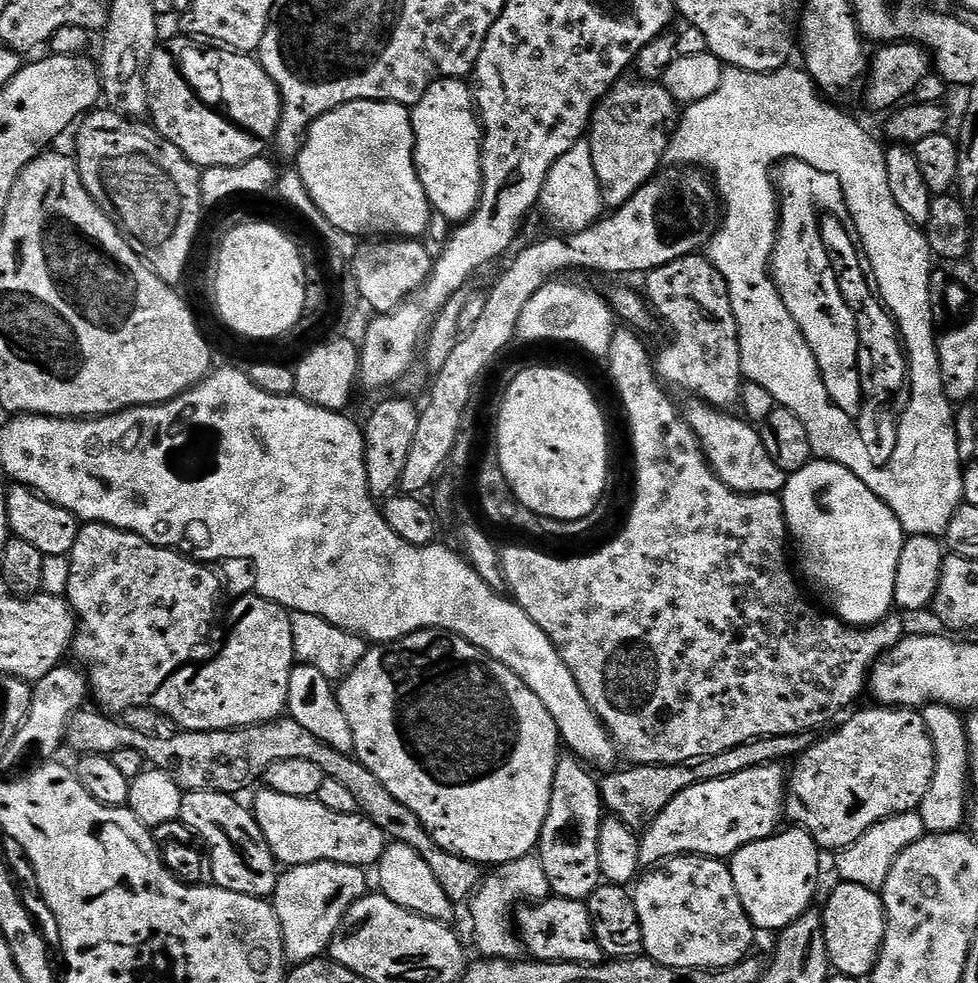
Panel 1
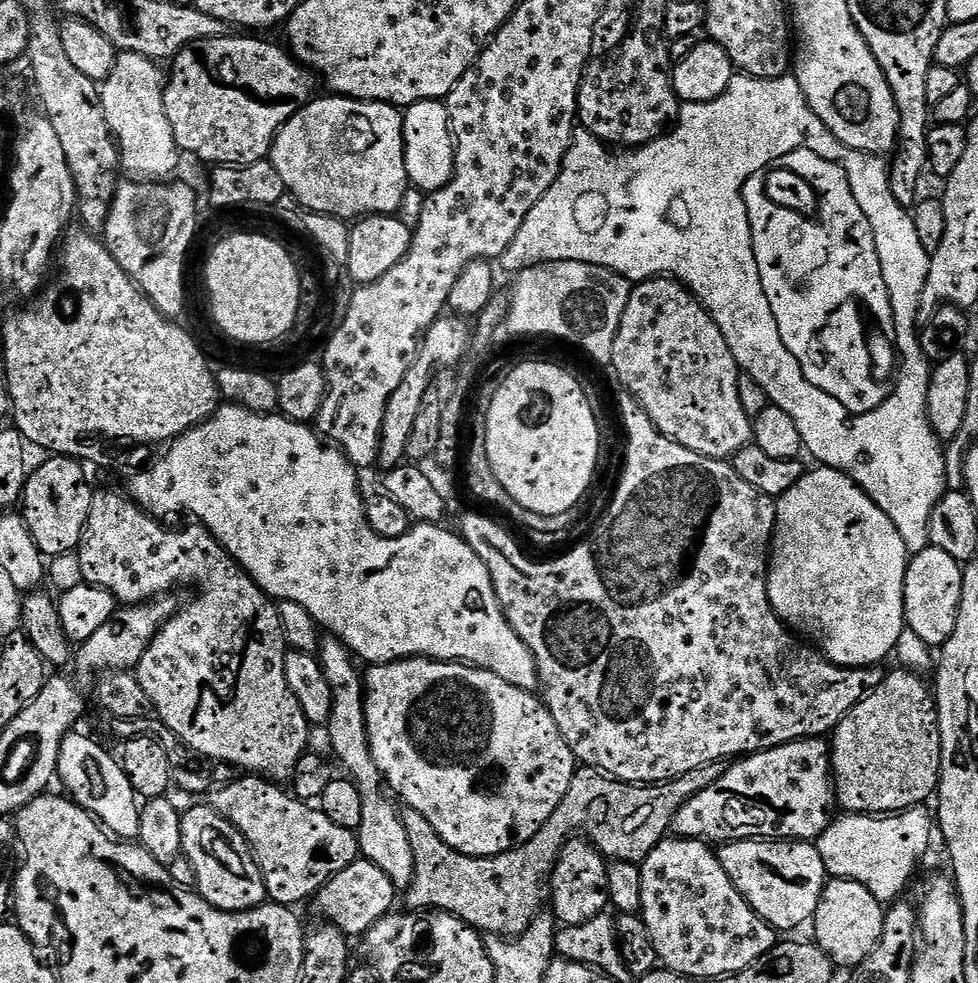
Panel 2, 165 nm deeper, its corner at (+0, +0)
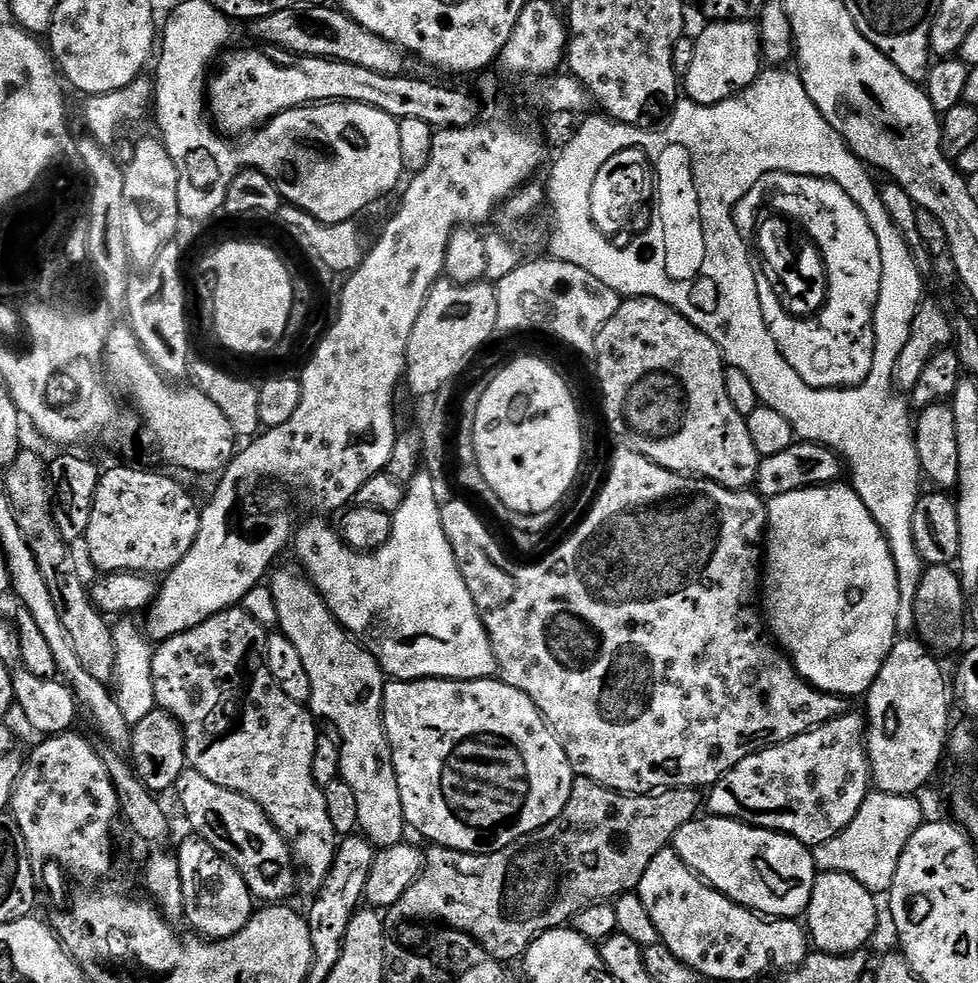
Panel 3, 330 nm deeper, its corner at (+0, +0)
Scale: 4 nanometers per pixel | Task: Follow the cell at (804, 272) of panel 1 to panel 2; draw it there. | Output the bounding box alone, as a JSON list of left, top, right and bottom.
[754,148,888,412]

